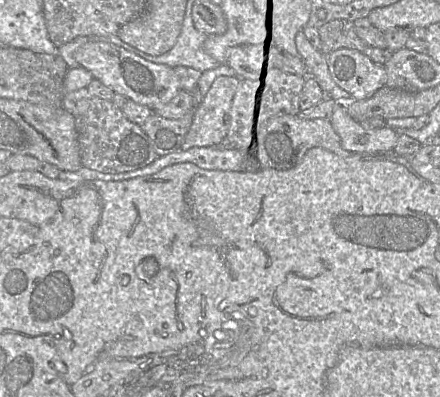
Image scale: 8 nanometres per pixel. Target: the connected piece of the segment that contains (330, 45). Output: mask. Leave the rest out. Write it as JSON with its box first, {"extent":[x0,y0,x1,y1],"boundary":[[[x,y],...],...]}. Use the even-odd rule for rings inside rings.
{"extent":[318,19,368,55],"boundary":[[[334,19],[326,22],[318,28],[318,34],[321,41],[320,52],[324,55],[342,48],[363,52],[368,47],[355,33],[352,22],[347,20]]]}

